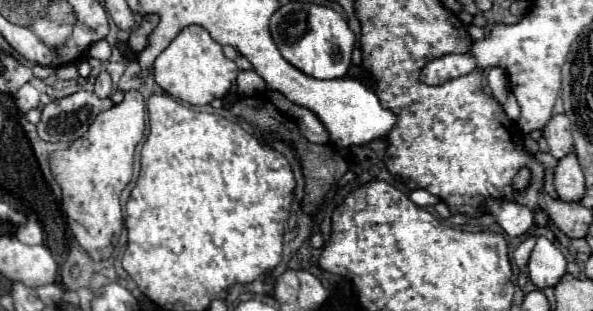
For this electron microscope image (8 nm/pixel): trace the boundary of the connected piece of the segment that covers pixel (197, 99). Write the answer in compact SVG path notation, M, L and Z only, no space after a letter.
M190 25L182 29L178 37L158 55L152 75L158 87L168 95L190 105L208 105L210 101L224 99L230 93L238 75L238 67L222 53L222 45L216 43L204 27Z

